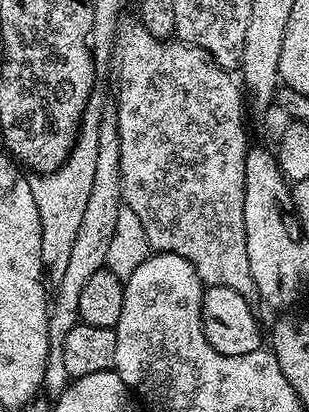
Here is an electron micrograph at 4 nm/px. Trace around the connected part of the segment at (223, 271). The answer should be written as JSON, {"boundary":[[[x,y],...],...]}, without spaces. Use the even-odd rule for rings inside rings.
{"boundary":[[[142,25],[136,26],[127,36],[122,36],[117,47],[117,63],[119,59],[119,100],[113,104],[117,117],[117,129],[121,141],[121,189],[123,203],[140,218],[141,226],[148,239],[150,250],[155,253],[173,253],[177,257],[185,257],[189,265],[197,272],[207,287],[228,287],[248,301],[256,298],[255,281],[249,267],[249,253],[245,245],[245,157],[249,140],[243,128],[243,107],[245,111],[245,95],[240,84],[231,80],[232,72],[216,65],[199,47],[190,46],[182,41],[164,41],[155,39]]]}

